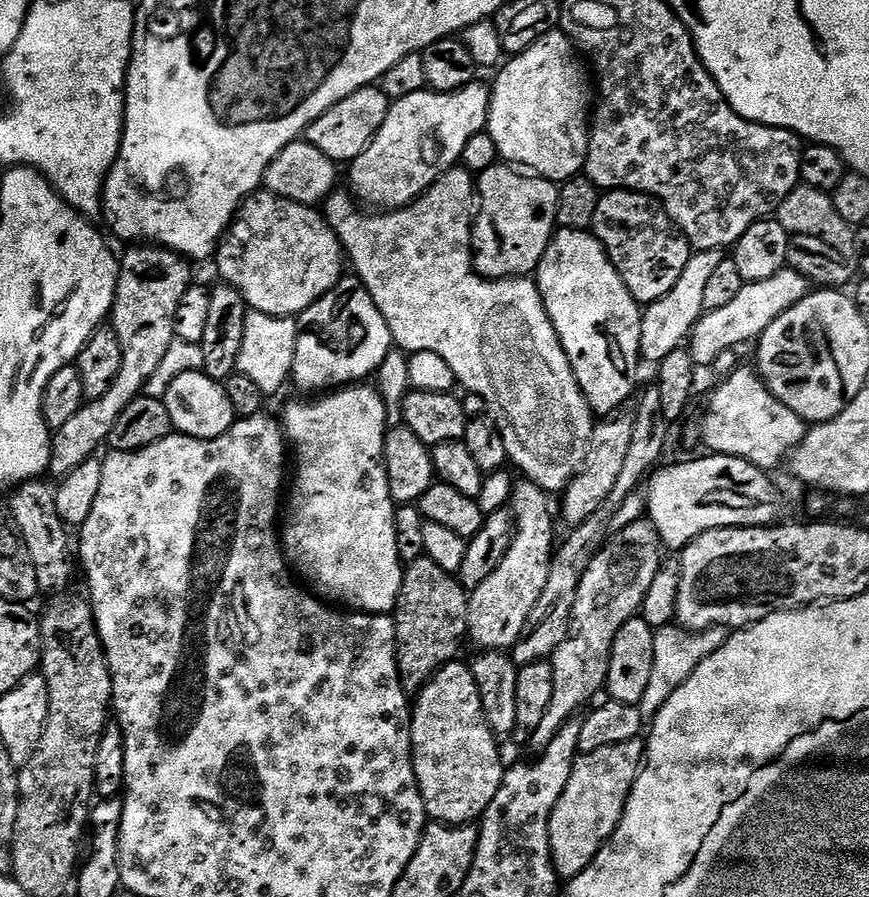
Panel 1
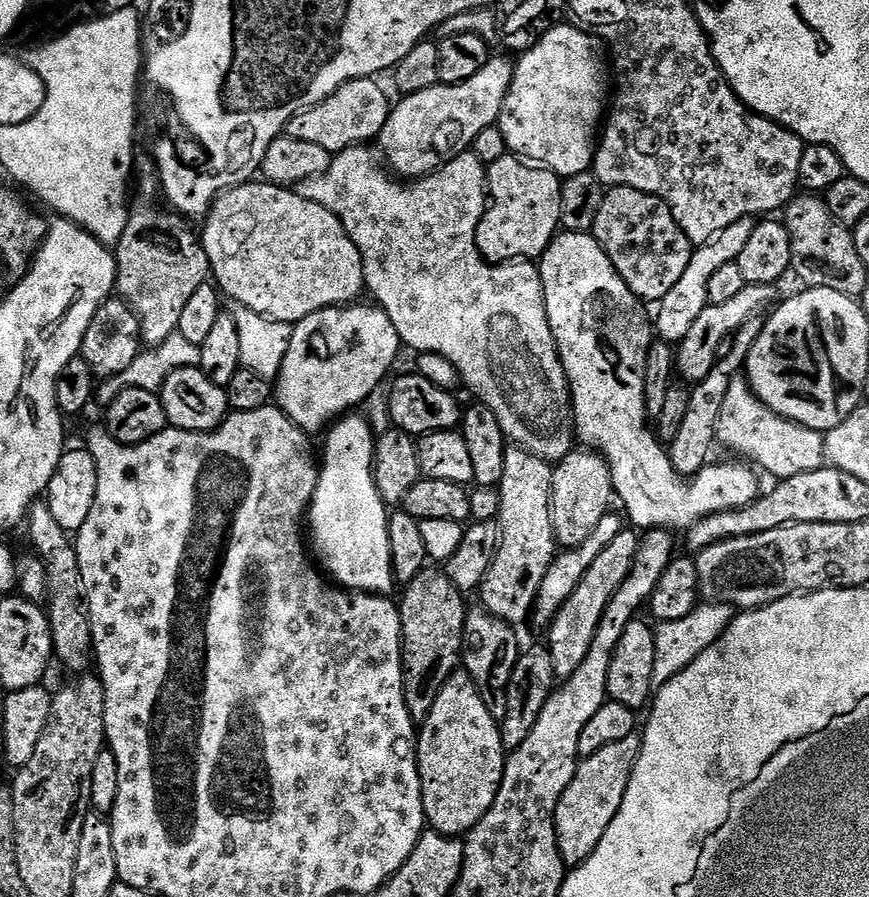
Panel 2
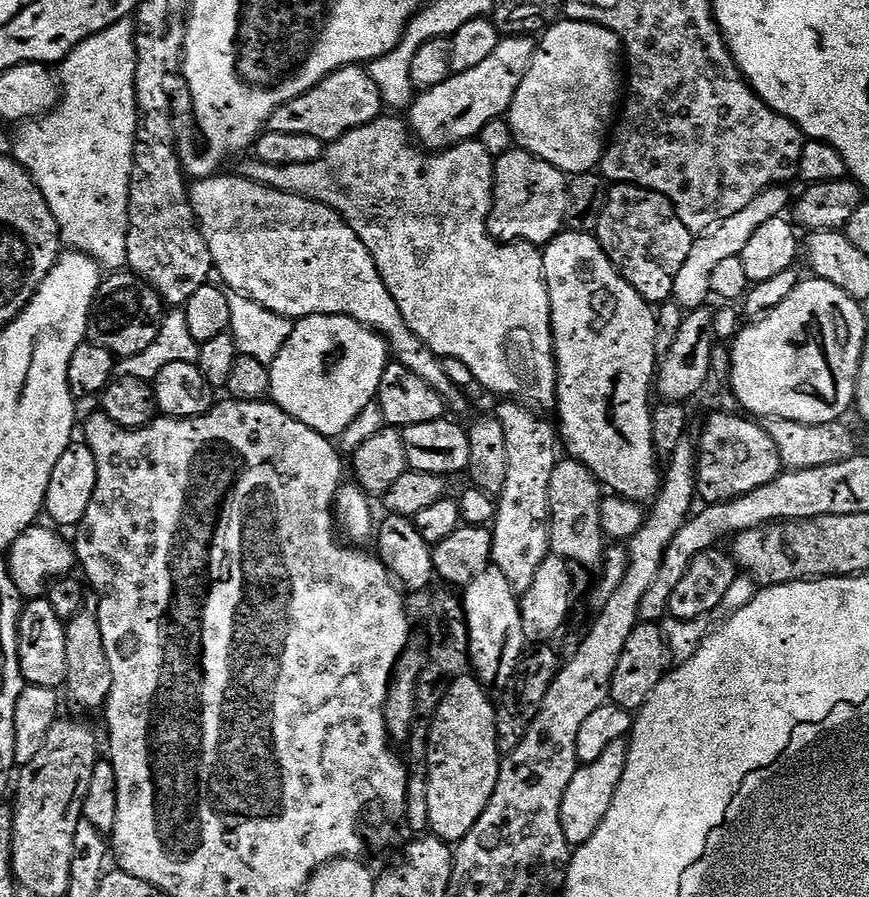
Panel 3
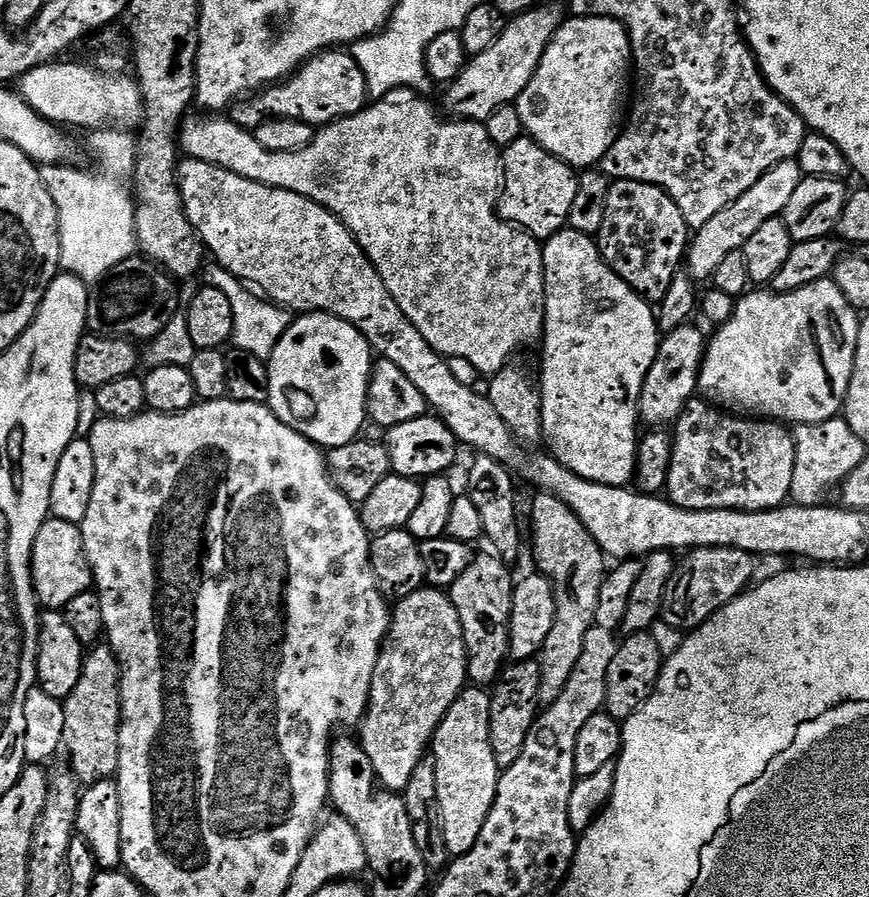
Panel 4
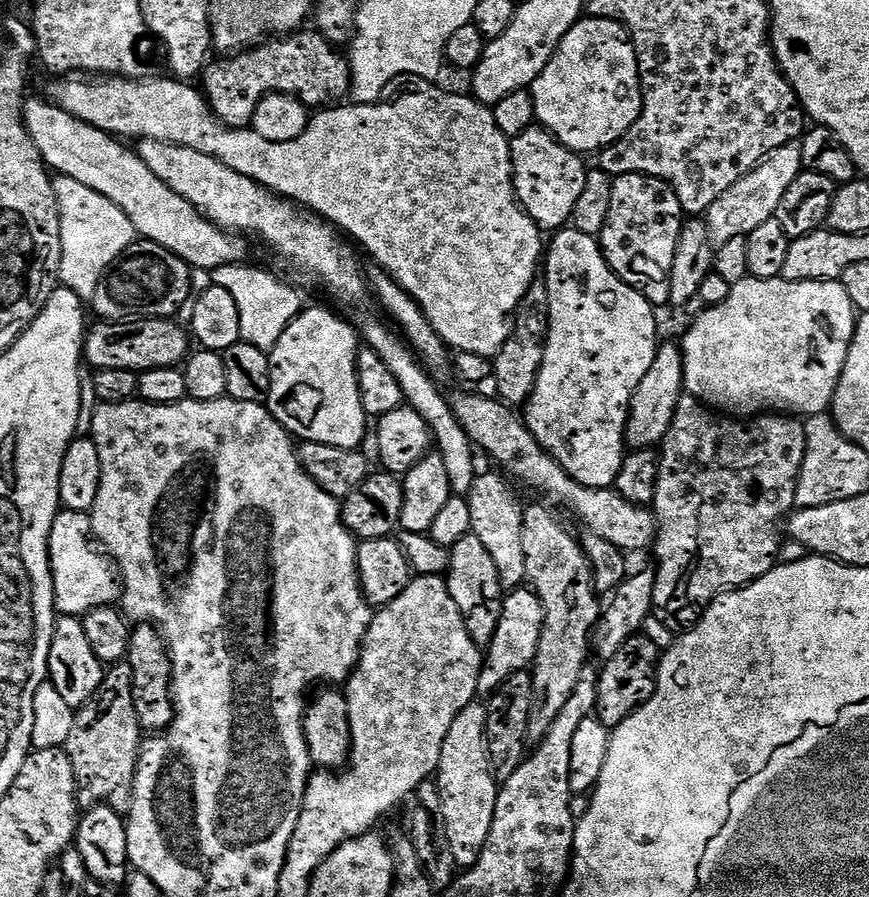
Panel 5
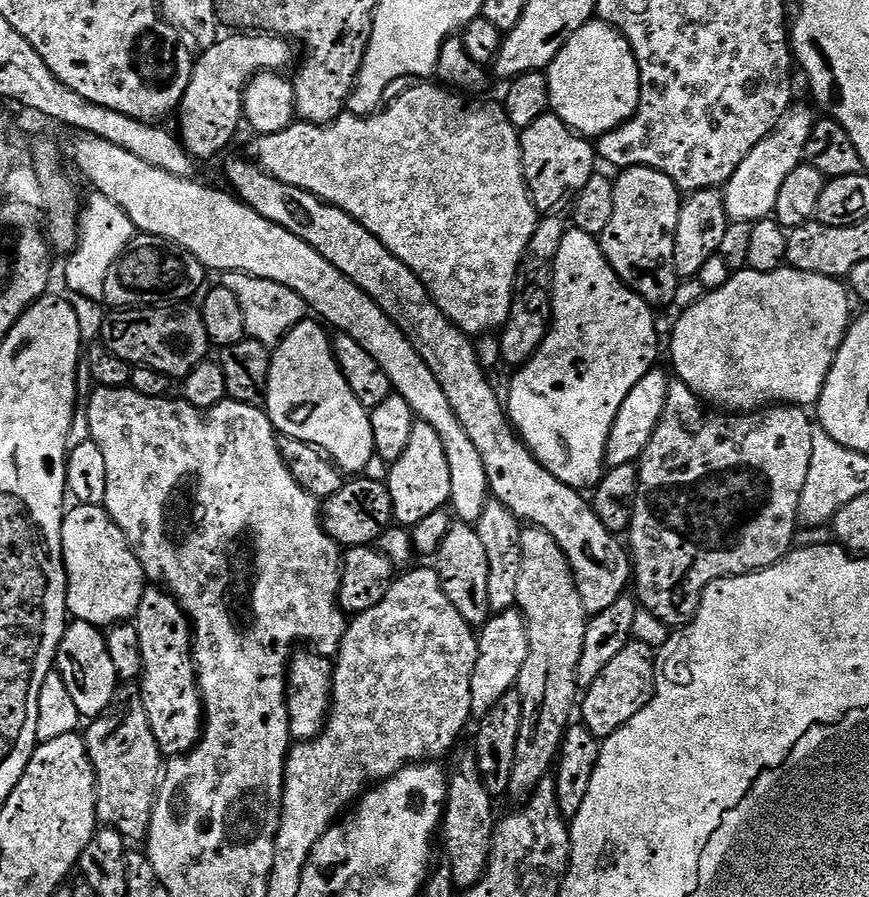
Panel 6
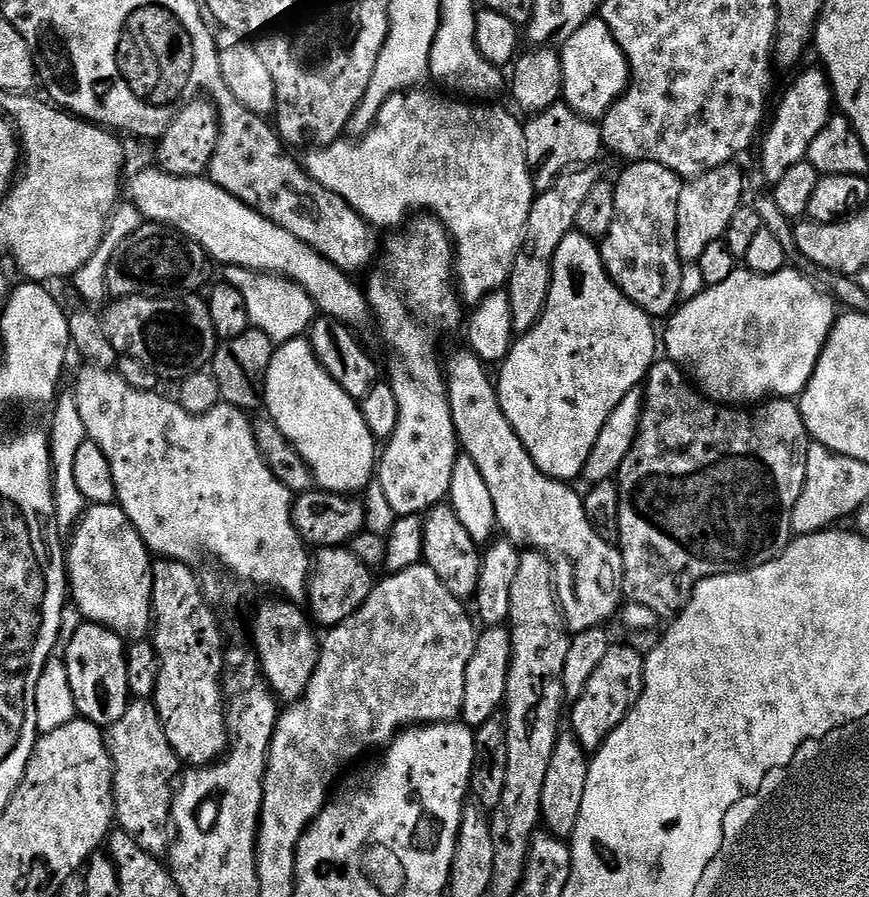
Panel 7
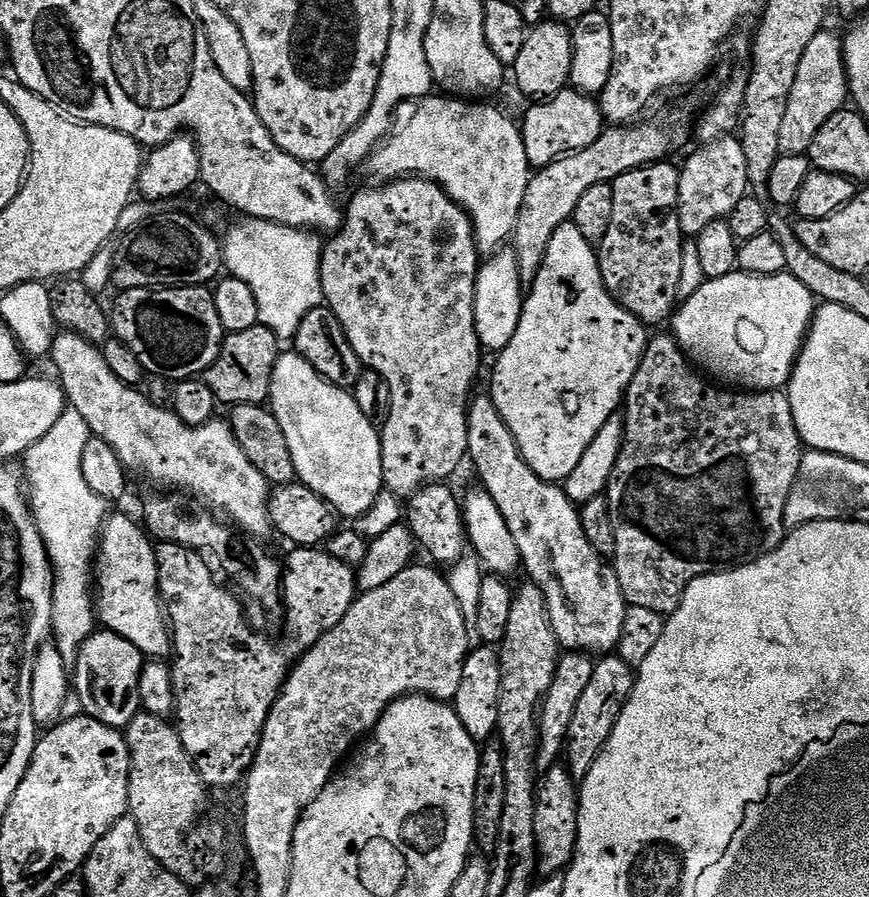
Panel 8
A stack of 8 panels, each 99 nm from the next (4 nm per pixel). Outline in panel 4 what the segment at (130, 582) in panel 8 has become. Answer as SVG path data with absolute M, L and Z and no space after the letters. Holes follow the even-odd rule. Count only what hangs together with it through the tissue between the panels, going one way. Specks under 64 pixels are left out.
M55 518L44 521L36 539L32 575L36 586L36 599L45 609L63 610L78 594L93 587L92 567L84 553L84 542L78 524Z

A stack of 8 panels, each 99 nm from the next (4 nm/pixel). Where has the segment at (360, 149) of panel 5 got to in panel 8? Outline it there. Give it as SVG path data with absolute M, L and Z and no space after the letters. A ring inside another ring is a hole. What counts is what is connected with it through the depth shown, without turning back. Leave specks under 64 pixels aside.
M429 94L423 100L401 104L396 110L391 135L373 152L366 171L376 182L420 177L439 184L444 193L472 219L476 246L484 254L492 254L509 243L530 179L526 146L517 121L499 112L492 102L469 102L444 94Z

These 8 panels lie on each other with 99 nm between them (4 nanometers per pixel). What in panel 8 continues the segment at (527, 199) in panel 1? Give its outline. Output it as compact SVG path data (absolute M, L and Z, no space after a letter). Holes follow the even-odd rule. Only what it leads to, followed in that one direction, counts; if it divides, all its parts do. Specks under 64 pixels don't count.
M571 86L533 104L536 105L525 114L520 124L529 169L545 168L563 156L586 150L586 146L594 146L605 130L606 121L600 113L599 103L589 93L577 92Z

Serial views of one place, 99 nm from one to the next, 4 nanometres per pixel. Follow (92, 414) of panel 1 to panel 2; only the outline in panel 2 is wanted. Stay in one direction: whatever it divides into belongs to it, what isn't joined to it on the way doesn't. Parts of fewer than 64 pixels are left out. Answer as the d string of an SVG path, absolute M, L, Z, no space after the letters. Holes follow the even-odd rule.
M133 207L126 230L122 230L122 238L114 246L115 291L136 313L141 341L148 346L160 344L178 331L187 300L210 276L201 237L192 233L193 225L185 217L168 212Z

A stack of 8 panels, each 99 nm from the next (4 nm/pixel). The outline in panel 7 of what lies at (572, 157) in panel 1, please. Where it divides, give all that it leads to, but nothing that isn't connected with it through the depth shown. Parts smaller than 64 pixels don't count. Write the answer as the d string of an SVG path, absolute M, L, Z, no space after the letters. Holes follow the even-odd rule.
M602 18L588 20L559 49L564 79L563 103L569 104L579 116L599 121L628 88L628 59L622 54L610 26Z

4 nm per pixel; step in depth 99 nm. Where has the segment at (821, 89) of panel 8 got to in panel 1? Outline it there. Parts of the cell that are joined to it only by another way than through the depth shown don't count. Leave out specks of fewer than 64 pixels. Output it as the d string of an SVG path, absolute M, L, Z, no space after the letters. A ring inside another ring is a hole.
M693 251L690 262L686 262L686 270L682 270L682 278L674 282L674 290L643 309L640 321L642 322L642 342L640 355L652 366L659 365L666 354L674 354L674 350L685 347L686 341L691 337L692 327L700 321L705 310L702 306L702 293L707 286L718 262L726 259L723 251L697 252Z

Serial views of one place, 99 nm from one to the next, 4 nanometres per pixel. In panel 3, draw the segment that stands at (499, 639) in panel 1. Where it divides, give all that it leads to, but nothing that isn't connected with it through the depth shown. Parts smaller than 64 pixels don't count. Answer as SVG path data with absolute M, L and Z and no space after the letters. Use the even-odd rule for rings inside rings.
M515 402L497 404L500 405L494 409L494 415L502 422L502 434L506 434L506 486L500 491L496 519L490 528L492 564L510 578L517 593L523 594L534 582L538 566L550 555L550 474L554 474L554 466L561 459L562 441L553 421L551 424L543 415Z

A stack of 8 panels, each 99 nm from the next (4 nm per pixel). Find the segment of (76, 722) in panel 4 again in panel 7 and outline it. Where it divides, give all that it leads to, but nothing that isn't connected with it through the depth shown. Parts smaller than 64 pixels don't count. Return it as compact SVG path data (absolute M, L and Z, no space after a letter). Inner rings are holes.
M133 699L126 714L107 728L106 739L114 765L115 823L119 831L130 834L142 850L157 858L163 857L163 852L165 855L170 848L172 798L182 762L174 754L170 742L166 742L155 703Z

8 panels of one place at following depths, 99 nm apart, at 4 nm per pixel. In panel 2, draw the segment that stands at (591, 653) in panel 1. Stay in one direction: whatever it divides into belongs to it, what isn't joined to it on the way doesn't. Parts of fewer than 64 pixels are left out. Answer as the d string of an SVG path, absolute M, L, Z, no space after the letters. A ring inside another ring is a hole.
M635 531L620 532L618 538L614 538L614 542L610 542L610 546L606 546L606 550L602 550L602 554L598 554L594 566L590 566L590 570L586 570L582 582L560 608L559 615L547 629L546 647L552 654L554 670L561 681L568 680L578 670L578 666L582 666L582 660L586 658L586 654L590 654L590 646L594 642L598 622L602 618L610 598L618 590L618 586L622 586L622 582L626 582L626 578L634 566L634 558L638 554L639 545L640 536Z

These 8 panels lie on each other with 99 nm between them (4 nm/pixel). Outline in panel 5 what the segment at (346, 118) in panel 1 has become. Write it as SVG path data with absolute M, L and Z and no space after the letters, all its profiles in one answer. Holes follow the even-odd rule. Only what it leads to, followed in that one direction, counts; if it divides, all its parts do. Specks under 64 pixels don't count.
M308 31L269 39L205 67L202 73L204 99L227 128L249 127L254 110L258 110L258 102L273 94L293 96L309 110L323 110L349 95L352 87L349 61L345 57L343 60L336 53L339 51L319 31Z

